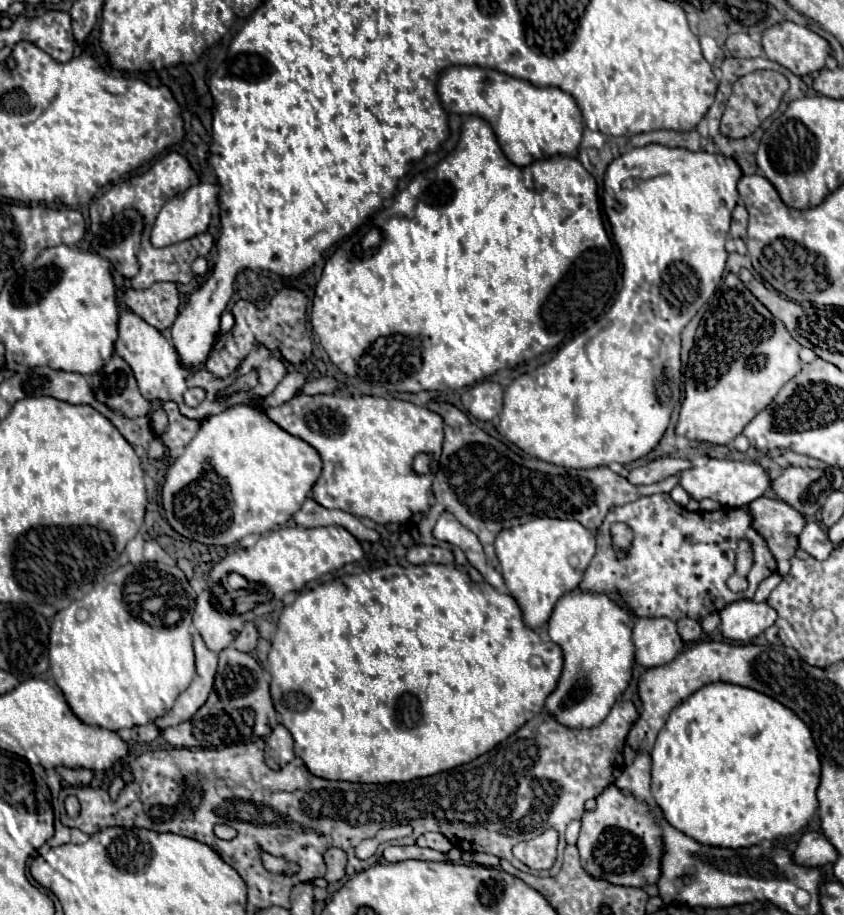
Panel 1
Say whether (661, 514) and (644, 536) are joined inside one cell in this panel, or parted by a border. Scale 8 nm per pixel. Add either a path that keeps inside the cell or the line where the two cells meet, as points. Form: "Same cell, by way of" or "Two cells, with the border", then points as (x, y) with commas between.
Same cell, by way of (655, 528)

